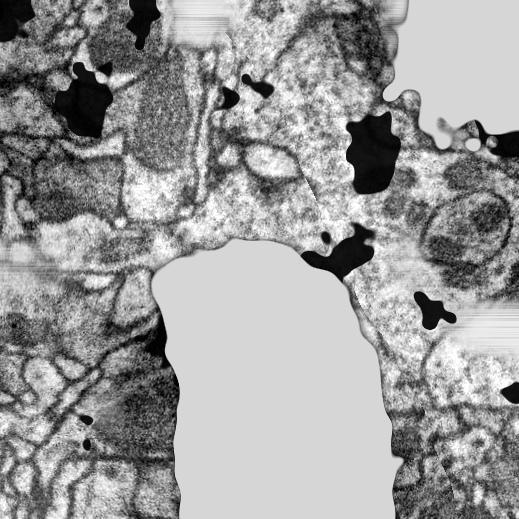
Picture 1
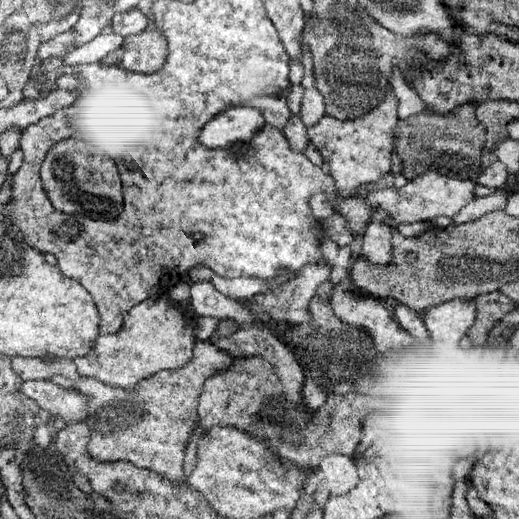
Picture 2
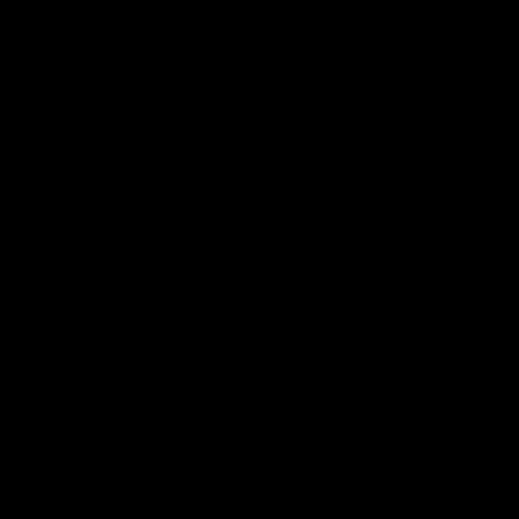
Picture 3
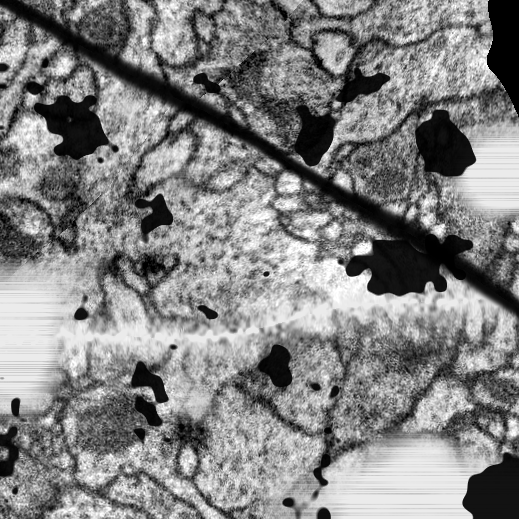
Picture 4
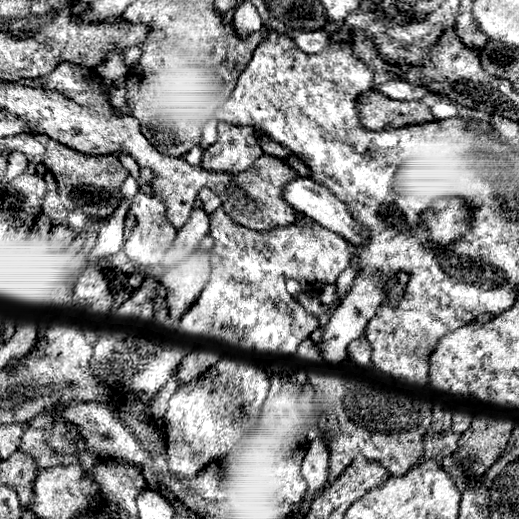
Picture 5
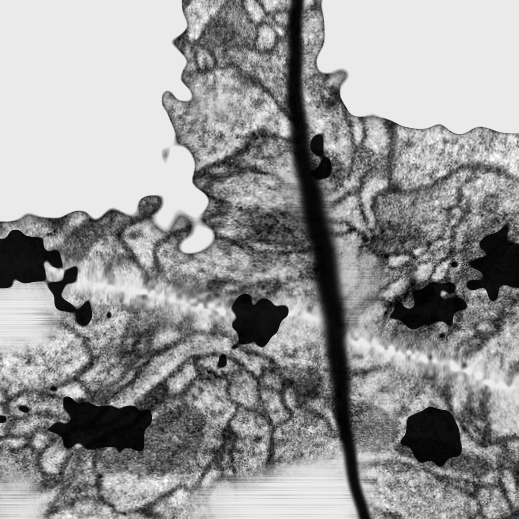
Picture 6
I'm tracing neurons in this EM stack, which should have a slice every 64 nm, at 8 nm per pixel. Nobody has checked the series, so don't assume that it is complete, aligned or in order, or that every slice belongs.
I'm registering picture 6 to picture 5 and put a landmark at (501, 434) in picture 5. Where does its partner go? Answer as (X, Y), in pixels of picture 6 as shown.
(9, 478)

